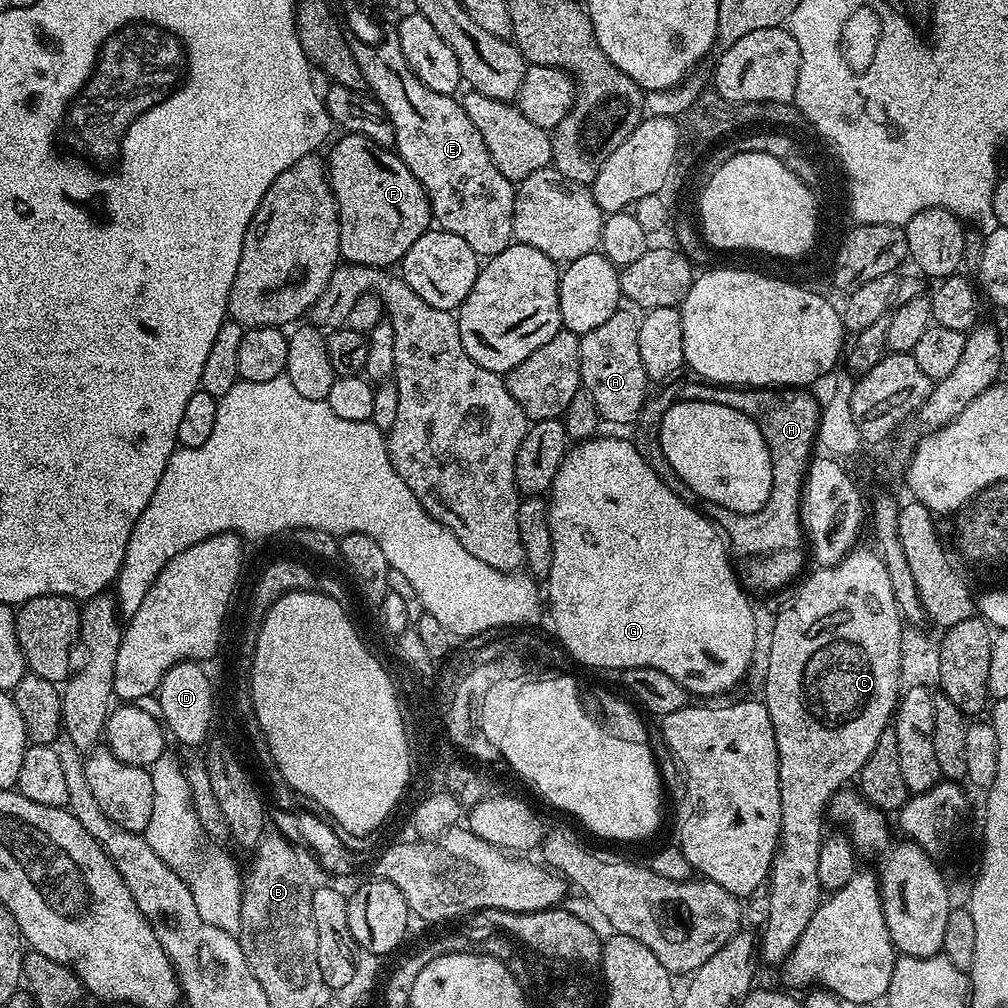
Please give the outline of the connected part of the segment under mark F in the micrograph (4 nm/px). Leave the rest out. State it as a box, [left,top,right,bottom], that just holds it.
[326,134,433,268]

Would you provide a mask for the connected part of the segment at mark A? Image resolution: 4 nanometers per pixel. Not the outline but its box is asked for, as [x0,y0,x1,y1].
[580,310,650,425]

